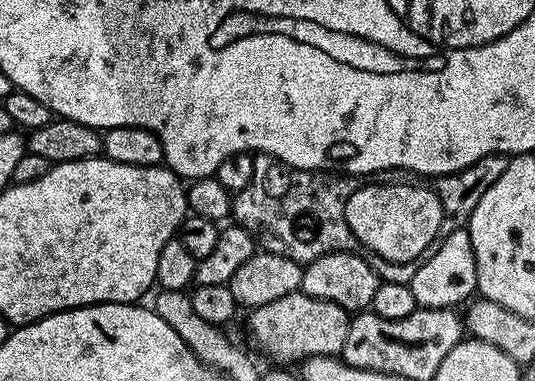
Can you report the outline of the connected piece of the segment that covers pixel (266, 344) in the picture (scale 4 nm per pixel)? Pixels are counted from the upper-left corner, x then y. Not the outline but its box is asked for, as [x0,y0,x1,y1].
[248,292,350,363]

